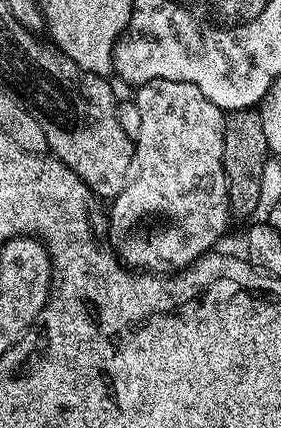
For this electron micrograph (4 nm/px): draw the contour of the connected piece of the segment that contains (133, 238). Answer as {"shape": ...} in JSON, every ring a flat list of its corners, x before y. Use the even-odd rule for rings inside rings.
{"shape":[[151,80,147,84,136,87,135,101,139,108,139,136,135,139,133,147,133,169,131,177,126,182,123,192,119,192,116,198,112,199,113,214,111,210,111,242,119,251,119,258,122,263,128,264,137,258,149,258,149,263,144,269,149,272,177,272,182,268,188,268,194,260,202,254,210,253,213,246,221,238,221,233,229,226,231,211,229,209,229,185,225,179,223,168,223,136,225,135,226,115,195,84,187,84,179,80]]}

